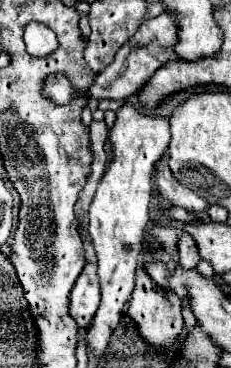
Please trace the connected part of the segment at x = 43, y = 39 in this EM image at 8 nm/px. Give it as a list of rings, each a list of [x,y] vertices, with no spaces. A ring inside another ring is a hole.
[[[31,21],[25,27],[25,45],[33,57],[45,57],[57,49],[57,35],[49,27]]]

